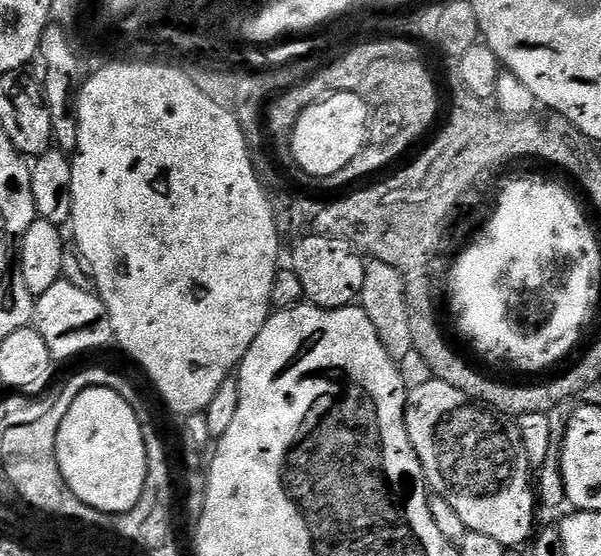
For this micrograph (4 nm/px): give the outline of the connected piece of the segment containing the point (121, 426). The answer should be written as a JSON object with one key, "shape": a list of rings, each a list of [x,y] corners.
{"shape":[[[104,386],[85,389],[68,407],[56,435],[56,459],[64,483],[88,507],[105,513],[127,513],[140,499],[146,482],[144,421],[114,390]]]}

